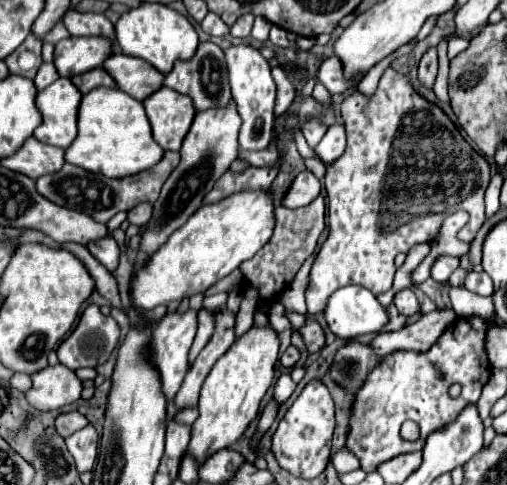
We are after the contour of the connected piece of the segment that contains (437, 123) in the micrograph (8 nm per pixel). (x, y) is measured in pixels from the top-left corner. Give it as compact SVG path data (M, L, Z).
M386 71L388 85L378 85L372 97L354 91L342 103L342 119L346 125L348 147L340 159L328 165L324 185L328 195L328 225L330 237L318 253L310 271L310 289L306 291L308 313L322 313L324 301L332 291L344 285L360 285L374 295L384 293L394 281L394 257L408 253L418 243L430 243L440 233L442 221L458 209L468 211L470 221L458 233L460 241L472 241L484 223L484 193L490 183L490 163L474 151L460 135L450 117L434 103L422 99L404 75L394 77L396 71Z

